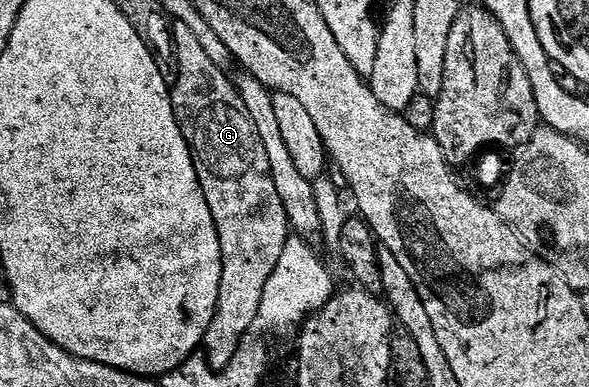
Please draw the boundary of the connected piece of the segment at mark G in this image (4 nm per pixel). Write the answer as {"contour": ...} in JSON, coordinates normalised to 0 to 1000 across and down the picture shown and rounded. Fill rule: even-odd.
{"contour":[[[299,57],[294,88],[297,173],[304,189],[304,204],[290,225],[294,282],[301,323],[307,323],[307,344],[324,377],[334,457],[341,468],[348,519],[355,519],[362,581],[368,581],[368,612],[375,623],[379,667],[368,798],[362,809],[362,829],[348,860],[341,897],[351,938],[367,959],[379,959],[389,943],[389,933],[396,933],[416,860],[423,860],[436,819],[436,798],[443,798],[450,736],[457,729],[457,716],[463,716],[463,695],[470,695],[477,654],[484,654],[484,633],[491,615],[491,568],[484,550],[484,530],[477,530],[477,509],[470,509],[470,478],[463,478],[457,395],[450,395],[450,364],[443,364],[436,323],[423,305],[423,282],[416,282],[416,261],[409,261],[404,222],[385,196],[387,186],[380,176],[362,168],[362,158],[348,140],[348,124],[338,114],[321,65]]]}

